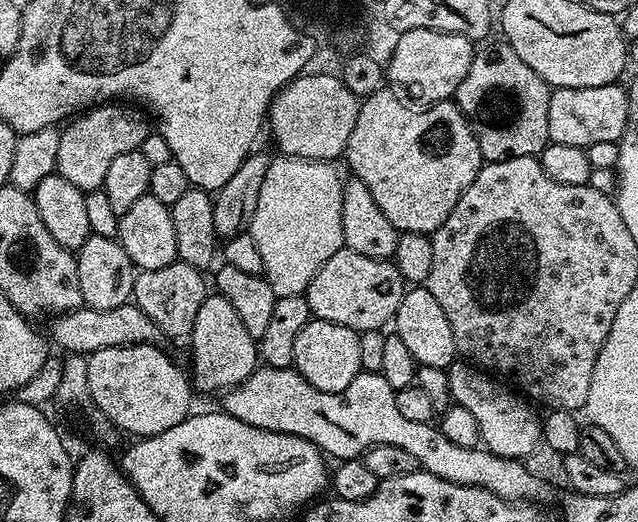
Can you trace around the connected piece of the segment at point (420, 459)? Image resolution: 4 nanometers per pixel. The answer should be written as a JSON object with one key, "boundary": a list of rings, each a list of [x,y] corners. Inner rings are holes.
{"boundary":[[[258,366],[244,382],[236,384],[234,388],[230,388],[220,397],[220,407],[231,418],[239,418],[239,422],[247,422],[247,426],[307,438],[316,448],[320,448],[326,457],[334,456],[334,461],[337,462],[364,457],[365,451],[371,446],[383,446],[384,444],[400,446],[401,449],[408,450],[415,457],[415,462],[424,471],[435,474],[447,482],[485,488],[491,494],[504,500],[536,501],[536,496],[541,492],[541,484],[524,468],[526,465],[522,461],[503,458],[494,452],[486,452],[484,447],[455,446],[455,442],[447,439],[436,423],[410,422],[401,413],[399,406],[395,406],[396,397],[396,391],[391,386],[387,386],[387,378],[383,378],[380,372],[362,370],[351,382],[351,386],[347,386],[347,390],[324,392],[311,386],[311,382],[307,382],[307,378],[300,376],[294,367],[266,368]]]}

